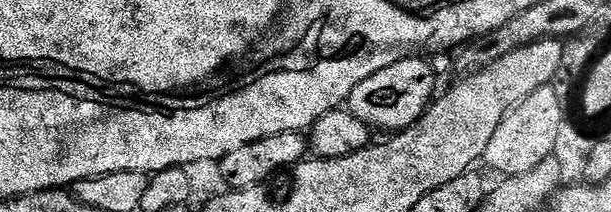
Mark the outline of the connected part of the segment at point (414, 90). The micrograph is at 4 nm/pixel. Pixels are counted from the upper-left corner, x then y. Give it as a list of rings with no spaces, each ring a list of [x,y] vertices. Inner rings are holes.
[[[403,55],[400,61],[392,65],[384,64],[376,73],[366,77],[358,87],[352,91],[349,98],[349,108],[360,118],[370,121],[378,129],[387,131],[402,131],[415,124],[427,111],[436,96],[435,73],[427,61],[419,57]]]

